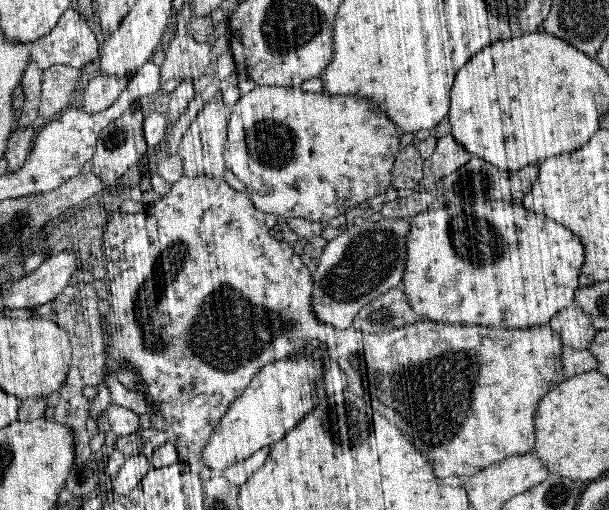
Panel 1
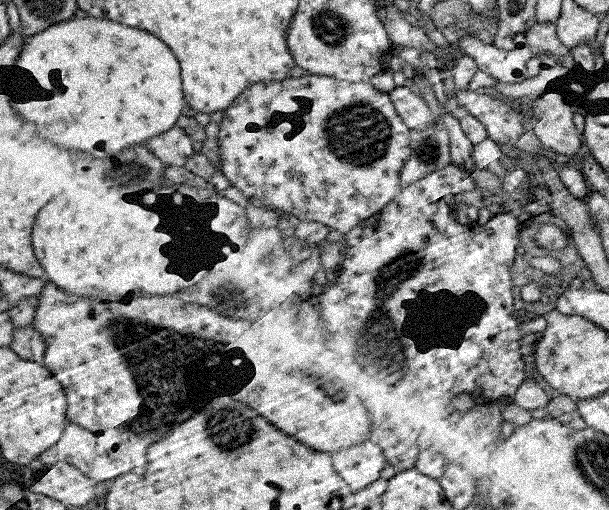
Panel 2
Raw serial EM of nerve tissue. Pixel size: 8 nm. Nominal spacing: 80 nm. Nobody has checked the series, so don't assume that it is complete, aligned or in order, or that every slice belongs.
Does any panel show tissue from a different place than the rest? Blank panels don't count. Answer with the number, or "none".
none

